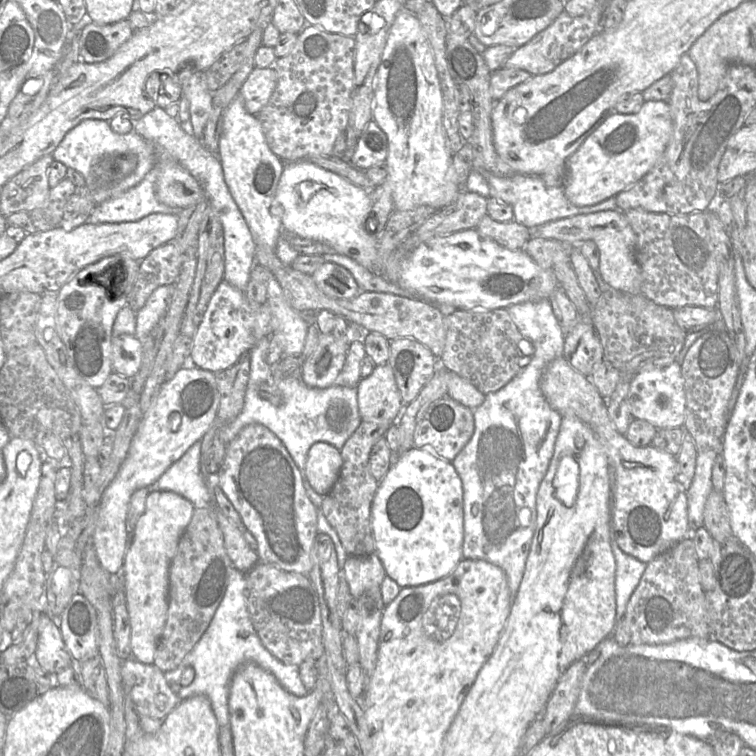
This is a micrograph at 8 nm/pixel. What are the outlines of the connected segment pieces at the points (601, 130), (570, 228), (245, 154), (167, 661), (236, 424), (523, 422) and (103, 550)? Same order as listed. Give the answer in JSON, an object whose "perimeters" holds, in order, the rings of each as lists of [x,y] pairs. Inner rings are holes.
{"perimeters":[[[[645,101],[634,114],[612,113],[567,160],[563,185],[567,199],[576,206],[590,206],[615,197],[653,168],[672,133],[672,113],[667,101]]],[[[619,209],[578,214],[549,221],[529,229],[531,237],[556,239],[569,243],[594,241],[600,251],[598,269],[603,279],[615,289],[631,294],[641,293],[642,271],[636,259],[636,235],[624,212]]],[[[241,95],[234,98],[224,113],[217,156],[225,182],[251,230],[256,245],[274,251],[280,237],[285,233],[281,217],[271,213],[285,162],[269,148],[258,116],[246,110]]],[[[213,506],[195,509],[170,565],[167,620],[153,663],[163,672],[175,670],[197,645],[225,595],[229,575],[235,568],[225,549],[216,510]]],[[[264,336],[250,351],[250,374],[244,406],[233,421],[219,430],[219,437],[228,445],[245,426],[252,423],[262,424],[282,441],[299,470],[304,472],[309,449],[314,443],[329,443],[340,451],[362,422],[358,409],[357,387],[345,387],[335,383],[323,389],[313,388],[304,384],[300,373],[287,378],[273,378],[273,368],[266,362],[269,345],[270,336]],[[272,380],[282,397],[282,403],[277,407],[259,395],[260,386]],[[334,399],[345,401],[351,411],[346,427],[341,430],[332,429],[326,419],[327,408]]],[[[549,299],[513,304],[506,309],[519,332],[534,344],[535,352],[529,364],[512,380],[500,390],[485,395],[484,402],[473,410],[474,433],[451,463],[463,486],[463,558],[484,560],[500,567],[507,578],[512,604],[523,578],[536,528],[536,495],[552,458],[562,421],[562,415],[543,396],[540,381],[546,366],[563,356],[566,334],[553,313]]],[[[181,367],[170,381],[160,387],[151,407],[143,415],[126,459],[104,491],[92,537],[98,562],[110,575],[121,574],[130,545],[127,513],[132,494],[156,482],[195,442],[201,441],[213,425],[219,406],[215,375],[200,368]]]]}

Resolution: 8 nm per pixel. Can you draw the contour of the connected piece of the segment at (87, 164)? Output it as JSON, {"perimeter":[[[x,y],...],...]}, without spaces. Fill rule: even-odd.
{"perimeter":[[[87,119],[80,122],[65,135],[51,155],[53,156],[53,161],[59,161],[68,168],[73,168],[83,175],[88,192],[97,205],[136,186],[158,165],[157,151],[151,143],[144,140],[143,137],[135,131],[131,131],[127,134],[116,133],[112,130],[109,121],[101,119]],[[125,154],[134,154],[137,156],[138,164],[136,169],[116,184],[100,184],[95,176],[95,167],[99,162],[104,158]]]}

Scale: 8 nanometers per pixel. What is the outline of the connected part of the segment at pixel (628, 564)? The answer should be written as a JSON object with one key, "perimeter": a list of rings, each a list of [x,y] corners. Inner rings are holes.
{"perimeter":[[[609,521],[609,543],[615,559],[615,603],[616,603],[616,613],[615,613],[615,627],[619,620],[624,616],[627,603],[637,587],[640,578],[645,571],[646,565],[624,553],[617,545],[615,541],[615,532],[613,527],[613,522]]]}

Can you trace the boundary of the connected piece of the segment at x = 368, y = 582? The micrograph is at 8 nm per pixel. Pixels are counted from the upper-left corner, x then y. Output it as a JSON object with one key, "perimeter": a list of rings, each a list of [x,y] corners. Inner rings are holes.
{"perimeter":[[[375,553],[364,557],[349,556],[342,572],[351,595],[356,599],[368,589],[381,586],[386,576],[384,566]]]}

